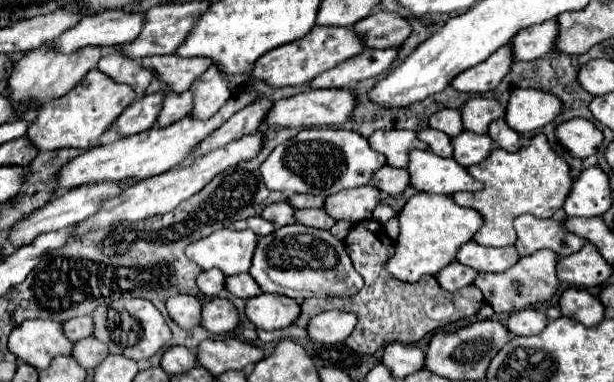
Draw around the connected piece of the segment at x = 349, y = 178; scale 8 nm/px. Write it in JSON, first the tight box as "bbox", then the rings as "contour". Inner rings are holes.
{"bbox":[260,128,386,196],"contour":[[[304,128],[292,140],[276,146],[262,162],[260,172],[270,190],[284,194],[318,194],[330,196],[346,188],[370,184],[372,174],[386,164],[386,158],[372,150],[368,140],[344,128]]]}

